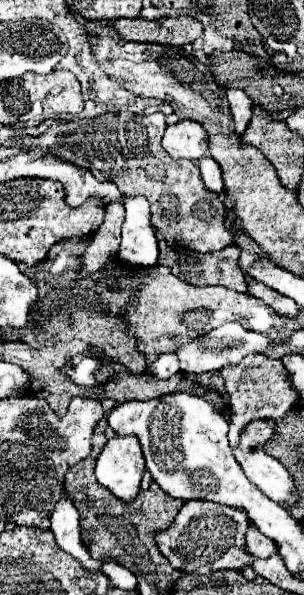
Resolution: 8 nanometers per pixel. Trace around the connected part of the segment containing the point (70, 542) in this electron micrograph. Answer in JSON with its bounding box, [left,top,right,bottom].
[51,495,101,573]

